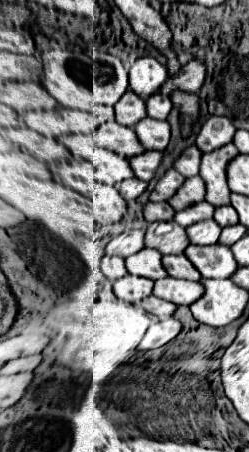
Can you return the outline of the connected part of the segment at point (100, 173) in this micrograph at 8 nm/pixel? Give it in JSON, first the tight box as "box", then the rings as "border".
{"box":[91,148,135,186],"border":[[[103,148],[97,150],[95,162],[91,162],[91,166],[93,166],[91,174],[95,176],[95,180],[109,184],[109,186],[115,186],[115,184],[135,176],[135,172],[131,172],[129,158],[109,152],[109,150],[103,150]]]}

